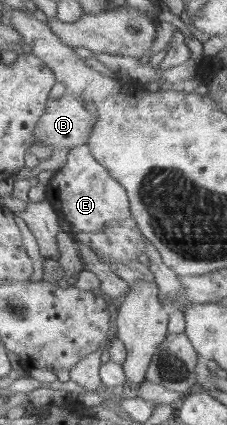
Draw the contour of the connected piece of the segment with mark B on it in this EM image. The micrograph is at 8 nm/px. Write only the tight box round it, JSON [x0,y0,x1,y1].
[34,93,97,151]

